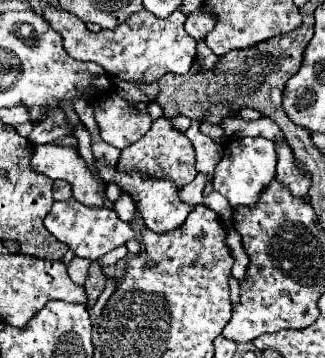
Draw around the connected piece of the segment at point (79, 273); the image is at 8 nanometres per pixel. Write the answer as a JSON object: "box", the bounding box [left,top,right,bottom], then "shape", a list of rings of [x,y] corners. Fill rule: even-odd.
{"box":[68,258,90,286],"shape":[[[74,258],[70,264],[68,264],[68,276],[74,284],[78,286],[84,286],[84,280],[88,276],[88,266],[90,262],[86,258]]]}

